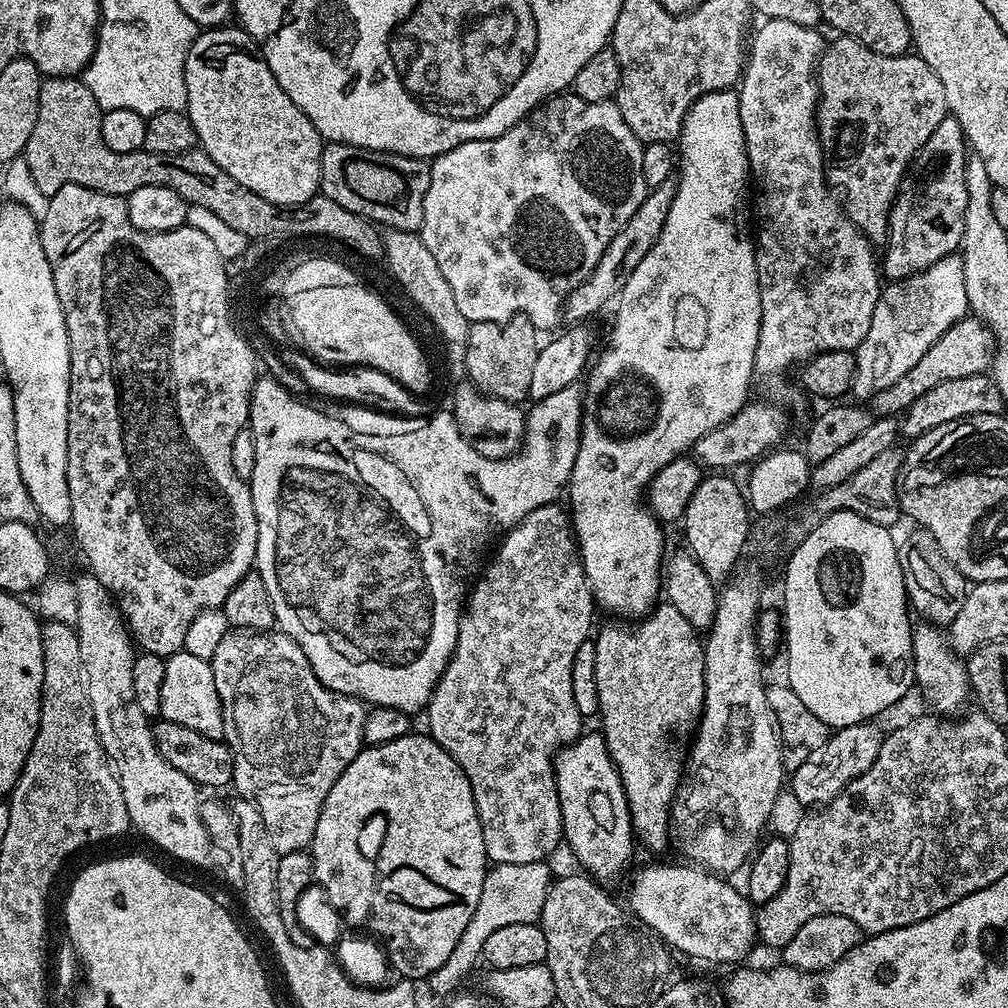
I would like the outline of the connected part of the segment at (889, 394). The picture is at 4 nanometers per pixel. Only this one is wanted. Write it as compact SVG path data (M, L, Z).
M969 314L963 320L954 322L954 326L950 326L950 330L946 330L946 334L942 334L942 338L938 338L938 342L934 342L934 346L930 346L930 350L926 350L926 354L922 354L922 359L913 368L906 370L906 374L902 378L898 378L898 382L894 382L894 386L886 386L886 390L875 392L870 401L871 411L880 418L899 417L914 402L918 402L918 398L922 398L922 394L926 394L926 390L934 390L934 386L938 386L938 382L950 382L950 378L966 378L970 374L985 374L991 369L995 359L995 336L992 335L983 320L978 320Z

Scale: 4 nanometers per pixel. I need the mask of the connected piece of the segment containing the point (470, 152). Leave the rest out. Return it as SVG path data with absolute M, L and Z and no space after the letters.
M574 94L552 96L543 104L529 112L523 120L519 120L510 130L492 140L467 140L464 144L454 146L454 150L442 153L431 161L430 186L426 190L426 202L422 210L422 226L418 229L420 240L430 250L434 262L438 262L438 270L442 270L442 278L454 290L454 302L458 310L462 310L471 323L498 322L504 324L511 316L517 314L530 318L530 322L537 330L552 328L561 323L564 311L564 302L574 289L598 266L598 258L606 250L610 238L630 222L634 210L642 206L644 197L650 189L642 178L642 154L644 145L626 126L626 118L618 110L614 102L586 102Z

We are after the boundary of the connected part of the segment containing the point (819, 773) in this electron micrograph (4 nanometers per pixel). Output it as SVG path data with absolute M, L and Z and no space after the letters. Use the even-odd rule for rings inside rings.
M876 722L835 729L829 735L828 741L818 750L814 750L814 754L810 754L810 758L806 758L806 762L802 762L802 766L798 766L791 773L790 792L792 788L800 804L812 804L808 806L828 804L849 782L870 768L874 758L878 758L878 750L884 738L885 733L880 732Z

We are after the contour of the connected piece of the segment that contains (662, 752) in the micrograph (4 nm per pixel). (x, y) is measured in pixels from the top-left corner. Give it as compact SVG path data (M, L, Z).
M660 602L653 607L652 611L647 613L643 618L637 619L635 622L612 622L616 624L608 624L600 633L595 633L596 641L596 661L594 662L594 674L598 682L598 702L600 710L598 713L599 727L604 733L604 741L608 747L610 758L614 762L614 766L620 775L620 781L624 787L626 794L626 802L630 810L630 818L632 819L632 830L637 841L640 840L652 852L660 852L667 844L670 844L670 817L672 815L672 800L676 796L676 789L680 787L682 779L682 756L680 760L680 752L676 749L676 744L672 739L675 736L684 736L693 731L700 723L700 713L704 711L704 645L702 643L701 633L694 626L690 626L690 622L686 622L686 618L682 618L682 613L674 610L674 606L667 602Z

